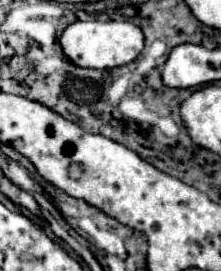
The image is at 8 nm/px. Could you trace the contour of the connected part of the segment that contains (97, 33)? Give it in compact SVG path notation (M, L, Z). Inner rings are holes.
M76 20L74 24L70 24L62 32L60 46L62 46L64 54L68 56L68 60L74 62L76 66L108 70L108 68L124 66L124 64L130 64L132 60L136 60L144 48L144 34L130 20L104 22L99 20L80 22L80 20Z

